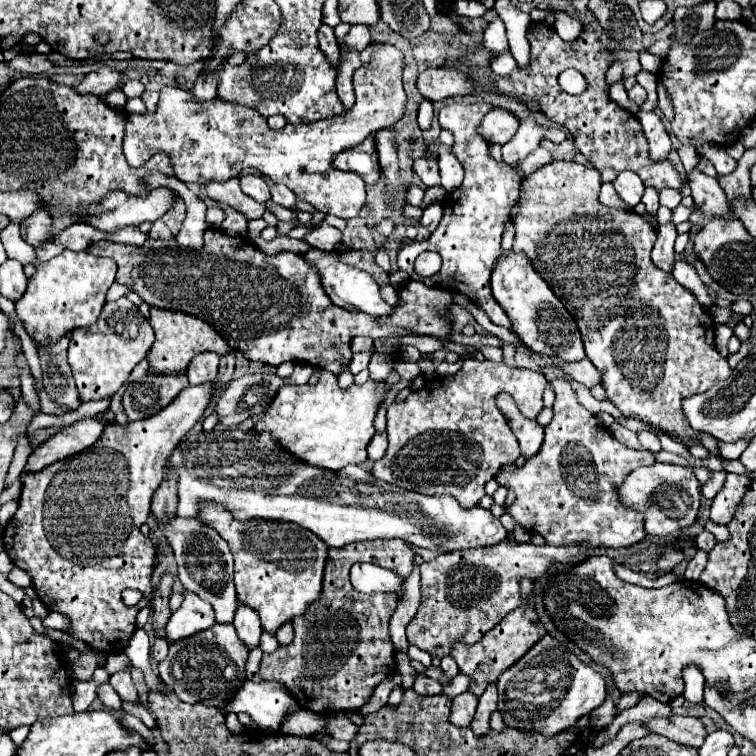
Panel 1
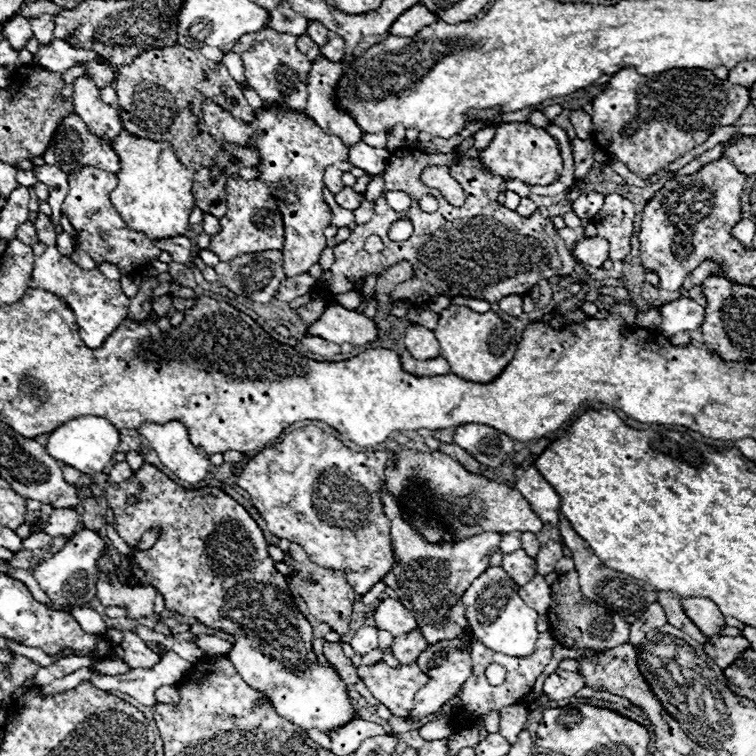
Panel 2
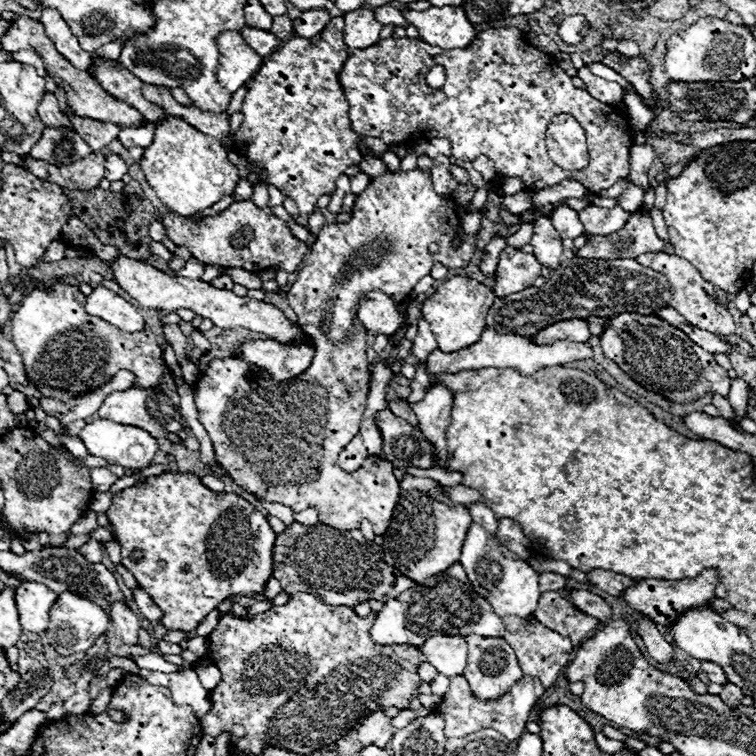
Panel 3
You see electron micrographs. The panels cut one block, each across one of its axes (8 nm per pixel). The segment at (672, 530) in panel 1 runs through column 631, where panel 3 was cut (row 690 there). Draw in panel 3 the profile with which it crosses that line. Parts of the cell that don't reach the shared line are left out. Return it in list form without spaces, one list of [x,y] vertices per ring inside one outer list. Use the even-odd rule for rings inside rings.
[[[468,634],[464,636],[464,640],[468,644],[468,666],[464,670],[464,676],[468,678],[478,698],[482,700],[498,698],[506,694],[518,682],[518,678],[522,678],[522,670],[518,666],[514,650],[504,642],[504,638],[482,638],[476,634]]]

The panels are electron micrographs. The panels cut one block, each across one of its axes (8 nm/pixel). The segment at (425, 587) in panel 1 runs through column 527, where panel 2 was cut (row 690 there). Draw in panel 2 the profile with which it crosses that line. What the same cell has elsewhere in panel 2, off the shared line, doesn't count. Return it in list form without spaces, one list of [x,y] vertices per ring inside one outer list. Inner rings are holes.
[[[556,668],[544,682],[544,694],[548,694],[552,700],[566,700],[572,698],[584,686],[586,680],[582,674]]]

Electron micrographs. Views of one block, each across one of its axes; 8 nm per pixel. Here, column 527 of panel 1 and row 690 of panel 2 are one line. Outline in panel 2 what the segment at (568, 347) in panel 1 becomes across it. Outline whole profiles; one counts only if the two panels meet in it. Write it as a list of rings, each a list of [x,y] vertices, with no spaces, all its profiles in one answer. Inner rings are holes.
[[[144,464],[124,482],[110,482],[104,496],[108,500],[108,506],[114,510],[116,532],[130,546],[136,548],[148,530],[160,530],[160,536],[150,550],[134,552],[134,558],[130,560],[134,580],[138,584],[154,586],[164,596],[166,608],[170,612],[176,612],[180,616],[192,616],[212,630],[234,634],[234,652],[228,652],[228,660],[234,664],[244,682],[268,696],[270,704],[274,706],[274,710],[278,710],[278,714],[302,726],[304,730],[318,728],[326,734],[354,718],[354,708],[350,704],[346,684],[340,680],[340,676],[330,664],[318,664],[312,650],[312,626],[296,608],[286,578],[274,568],[274,560],[268,556],[268,542],[264,540],[262,530],[236,500],[232,500],[226,492],[214,486],[186,490],[172,482],[152,464]],[[128,496],[134,496],[136,504],[128,504]]]

